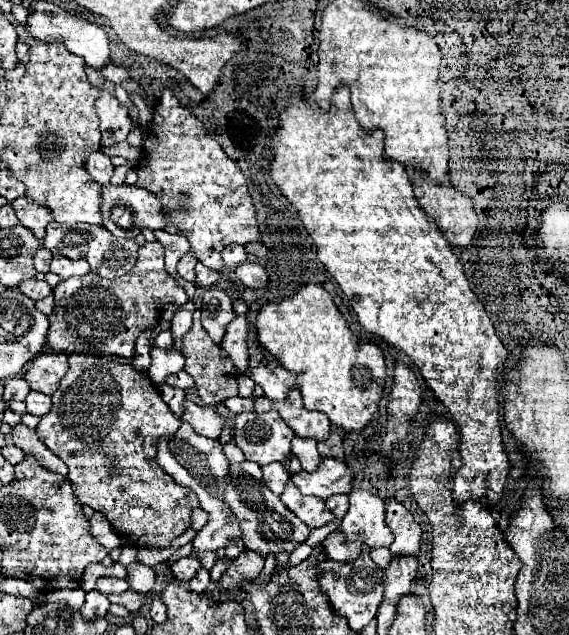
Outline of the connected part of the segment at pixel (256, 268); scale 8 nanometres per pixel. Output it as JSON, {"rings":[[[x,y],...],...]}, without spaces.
{"rings":[[[244,262],[244,264],[236,266],[234,274],[248,288],[260,288],[260,290],[264,290],[268,286],[268,274],[266,274],[266,270],[260,264],[256,264],[256,262]]]}

